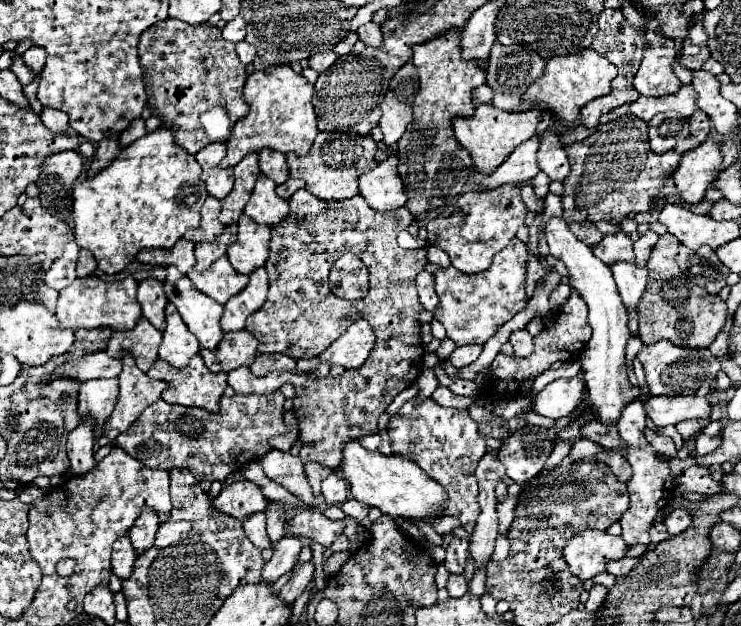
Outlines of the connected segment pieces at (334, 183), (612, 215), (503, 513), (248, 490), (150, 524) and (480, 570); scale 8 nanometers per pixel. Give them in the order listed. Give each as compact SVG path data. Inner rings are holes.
M318 132L308 156L298 158L294 152L286 154L290 176L302 178L306 182L306 190L322 200L342 200L358 194L358 176L364 168L372 168L376 142L372 136L348 134L348 132Z
M638 118L616 120L602 124L596 132L580 142L564 146L572 172L564 180L562 218L572 222L610 222L620 224L630 212L652 212L652 204L658 200L680 198L674 172L682 154L676 150L656 154L650 150L648 124Z
M510 484L508 486L508 496L504 502L498 502L498 518L500 518L500 534L506 534L512 518L514 518L514 508L518 504L518 494L520 494L520 486L518 484Z
M244 480L222 488L220 496L214 498L214 506L224 514L244 520L246 516L250 516L250 512L264 510L268 506L268 500L258 484Z
M142 508L140 516L136 518L134 526L130 528L130 540L138 554L142 554L146 548L150 548L150 544L154 544L158 524L160 524L160 520L158 520L156 512L152 508Z
M478 566L470 584L468 584L468 590L474 594L474 596L482 596L484 594L484 566Z

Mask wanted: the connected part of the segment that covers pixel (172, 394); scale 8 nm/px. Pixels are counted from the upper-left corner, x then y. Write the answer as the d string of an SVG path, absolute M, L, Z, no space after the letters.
M200 354L192 356L188 366L184 368L176 368L172 364L168 364L166 360L156 360L152 364L152 368L146 372L150 378L154 380L164 380L168 384L168 388L162 392L162 400L170 402L170 404L182 404L182 406L198 406L204 408L208 412L218 412L218 402L222 398L222 392L226 388L226 374L224 372L210 372L202 360Z

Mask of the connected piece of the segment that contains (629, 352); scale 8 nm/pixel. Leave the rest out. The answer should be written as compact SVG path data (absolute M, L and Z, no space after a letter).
M632 336L626 345L625 360L627 374L630 376L630 384L634 384L634 386L638 386L638 382L636 382L636 376L634 376L633 359L637 356L638 352L643 348L643 346L644 345L639 336Z

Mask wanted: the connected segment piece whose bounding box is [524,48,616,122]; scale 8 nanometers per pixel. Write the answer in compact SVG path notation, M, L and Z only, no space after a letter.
M592 48L580 50L576 54L568 54L568 56L554 56L546 62L542 80L536 80L534 84L530 84L530 88L524 94L524 100L534 102L544 110L550 110L554 116L566 122L574 122L580 118L580 108L584 104L588 104L594 98L606 96L606 92L610 92L610 82L614 80L614 76L616 76L614 64L598 56Z

